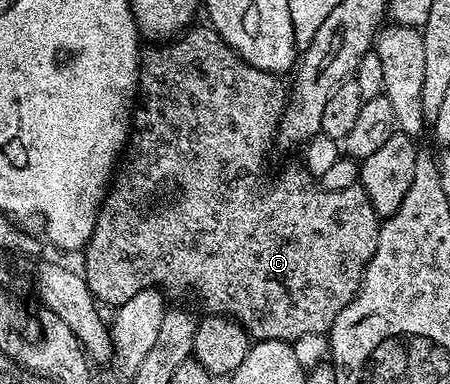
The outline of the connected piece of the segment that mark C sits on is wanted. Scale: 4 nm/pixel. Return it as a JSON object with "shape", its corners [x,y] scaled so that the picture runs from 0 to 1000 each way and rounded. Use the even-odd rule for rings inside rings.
{"shape":[[[469,68],[436,70],[420,70],[380,109],[318,128],[311,148],[307,258],[300,263],[298,289],[289,305],[289,341],[280,357],[280,383],[256,440],[253,466],[233,508],[231,529],[222,536],[222,555],[213,560],[204,617],[182,648],[189,667],[187,729],[213,781],[231,797],[233,792],[264,797],[289,776],[298,776],[298,766],[349,745],[362,753],[376,773],[436,760],[438,776],[453,789],[453,802],[462,810],[456,815],[504,818],[551,862],[562,888],[636,885],[647,891],[671,880],[671,870],[727,867],[736,857],[742,828],[751,828],[756,810],[791,773],[791,763],[800,755],[800,734],[809,724],[813,693],[840,641],[847,565],[838,563],[827,521],[798,484],[771,490],[758,500],[718,495],[684,500],[684,477],[689,477],[684,443],[664,424],[627,440],[616,453],[613,471],[591,482],[569,510],[569,466],[587,448],[587,414],[593,411],[596,393],[604,385],[604,365],[609,375],[616,362],[622,310],[631,294],[631,279],[640,273],[642,232],[622,211],[629,206],[616,190],[573,182],[549,167]],[[364,458],[376,458],[400,487],[391,523],[369,534],[367,542],[347,542],[340,552],[309,552],[302,542],[316,539],[362,484]]]}

